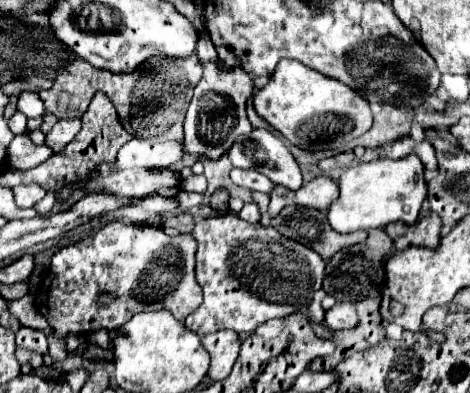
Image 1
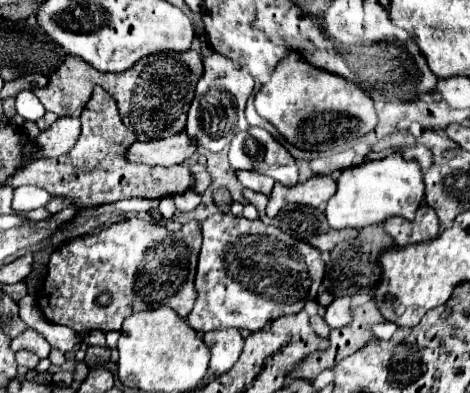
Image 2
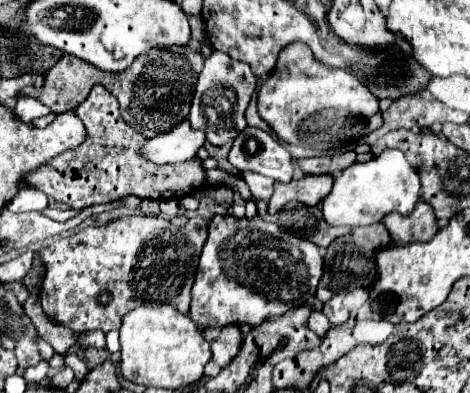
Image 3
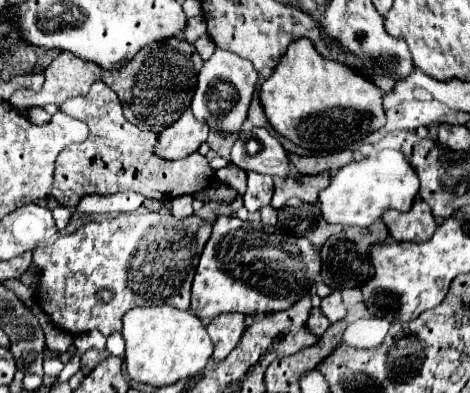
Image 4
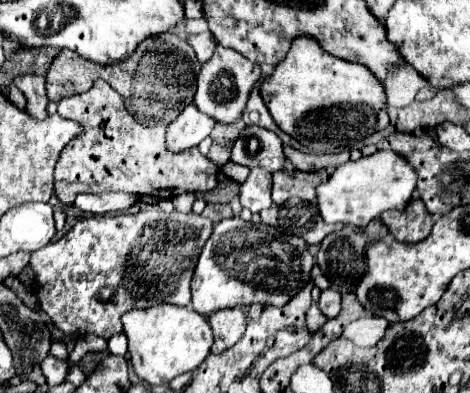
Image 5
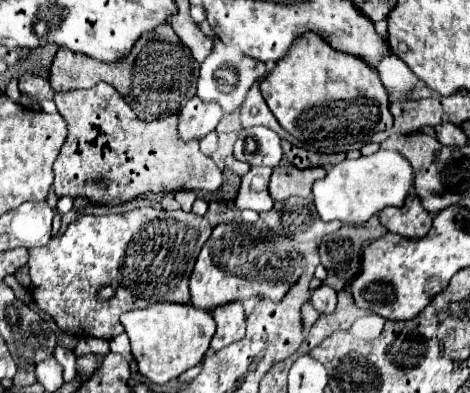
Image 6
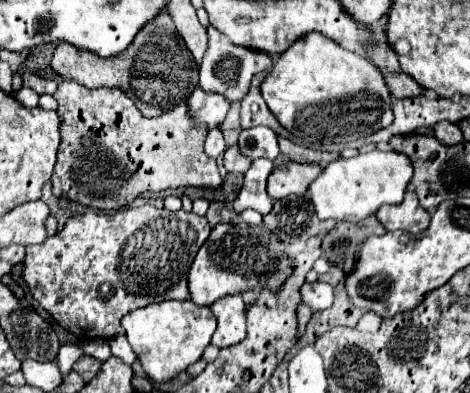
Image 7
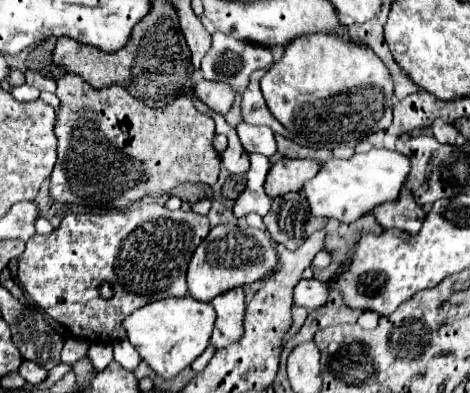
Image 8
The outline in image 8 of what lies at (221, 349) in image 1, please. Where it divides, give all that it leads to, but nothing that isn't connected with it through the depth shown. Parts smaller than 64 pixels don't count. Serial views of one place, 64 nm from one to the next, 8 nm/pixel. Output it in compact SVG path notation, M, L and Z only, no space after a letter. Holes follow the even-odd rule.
M232 288L216 296L216 300L212 300L212 306L218 318L216 318L210 342L216 348L224 348L242 336L242 318L244 318L244 306L246 306L242 288Z

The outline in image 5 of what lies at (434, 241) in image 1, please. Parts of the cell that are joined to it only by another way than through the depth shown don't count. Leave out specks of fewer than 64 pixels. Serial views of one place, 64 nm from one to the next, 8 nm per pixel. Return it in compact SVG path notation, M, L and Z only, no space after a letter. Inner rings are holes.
M412 198L404 210L382 212L380 220L388 226L392 238L400 242L420 242L434 226L434 218L420 198Z

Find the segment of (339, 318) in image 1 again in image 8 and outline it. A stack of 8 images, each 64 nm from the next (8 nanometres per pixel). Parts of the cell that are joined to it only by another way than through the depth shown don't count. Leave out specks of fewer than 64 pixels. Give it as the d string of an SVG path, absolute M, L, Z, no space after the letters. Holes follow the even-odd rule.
M302 278L294 288L294 302L308 310L322 306L326 302L326 296L328 296L328 284L318 282L314 278L310 278L310 280Z

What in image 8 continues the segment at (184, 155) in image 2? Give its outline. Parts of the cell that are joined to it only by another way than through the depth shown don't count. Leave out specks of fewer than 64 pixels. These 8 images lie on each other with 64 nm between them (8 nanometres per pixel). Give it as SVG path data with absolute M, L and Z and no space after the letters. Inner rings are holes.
M198 78L196 82L196 94L214 110L226 114L234 102L234 92L226 84L216 84L204 78Z

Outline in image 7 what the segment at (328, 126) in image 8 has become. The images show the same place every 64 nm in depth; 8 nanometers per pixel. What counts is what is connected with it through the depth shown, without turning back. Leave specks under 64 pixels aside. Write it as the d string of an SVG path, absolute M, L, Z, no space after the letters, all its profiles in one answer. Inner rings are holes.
M310 32L296 40L274 64L274 68L266 74L262 80L262 96L276 116L276 120L292 132L296 138L304 142L304 146L320 150L326 144L346 144L364 136L374 134L376 130L382 130L392 124L392 102L390 102L390 90L386 86L386 78L382 70L368 58L358 56L356 52L350 52L336 44L334 40L328 40L326 36L320 36L320 32Z

